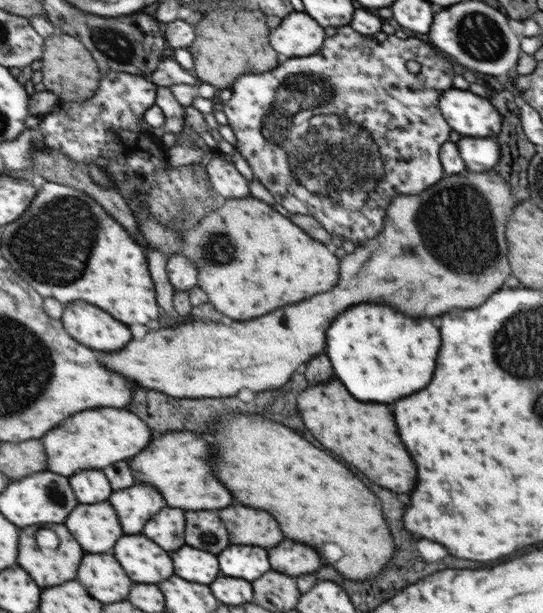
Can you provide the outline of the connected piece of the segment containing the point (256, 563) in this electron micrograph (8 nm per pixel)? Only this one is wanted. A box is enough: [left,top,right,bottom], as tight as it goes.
[218,546,270,580]

